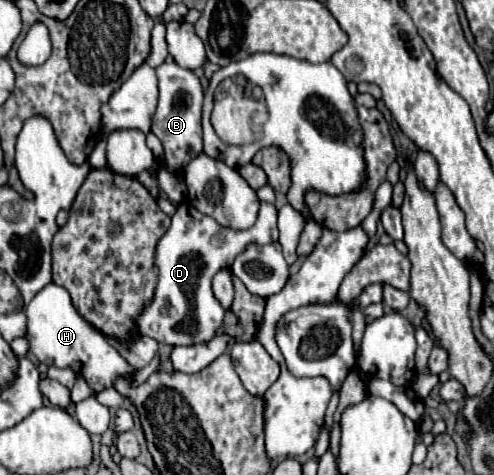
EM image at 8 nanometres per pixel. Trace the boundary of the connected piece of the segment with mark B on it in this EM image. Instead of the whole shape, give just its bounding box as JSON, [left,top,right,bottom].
[151,62,203,174]

